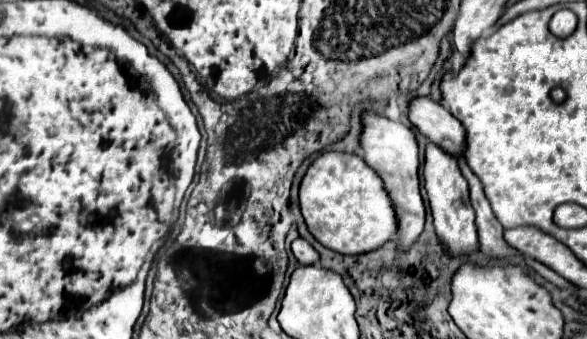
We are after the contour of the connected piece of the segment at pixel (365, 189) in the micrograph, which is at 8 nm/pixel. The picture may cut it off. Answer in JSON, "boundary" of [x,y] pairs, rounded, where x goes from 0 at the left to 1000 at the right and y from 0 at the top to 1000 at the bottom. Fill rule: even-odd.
{"boundary":[[[559,445],[528,487],[511,546],[511,617],[538,711],[583,752],[641,740],[678,687],[675,605],[647,516],[596,451]]]}

